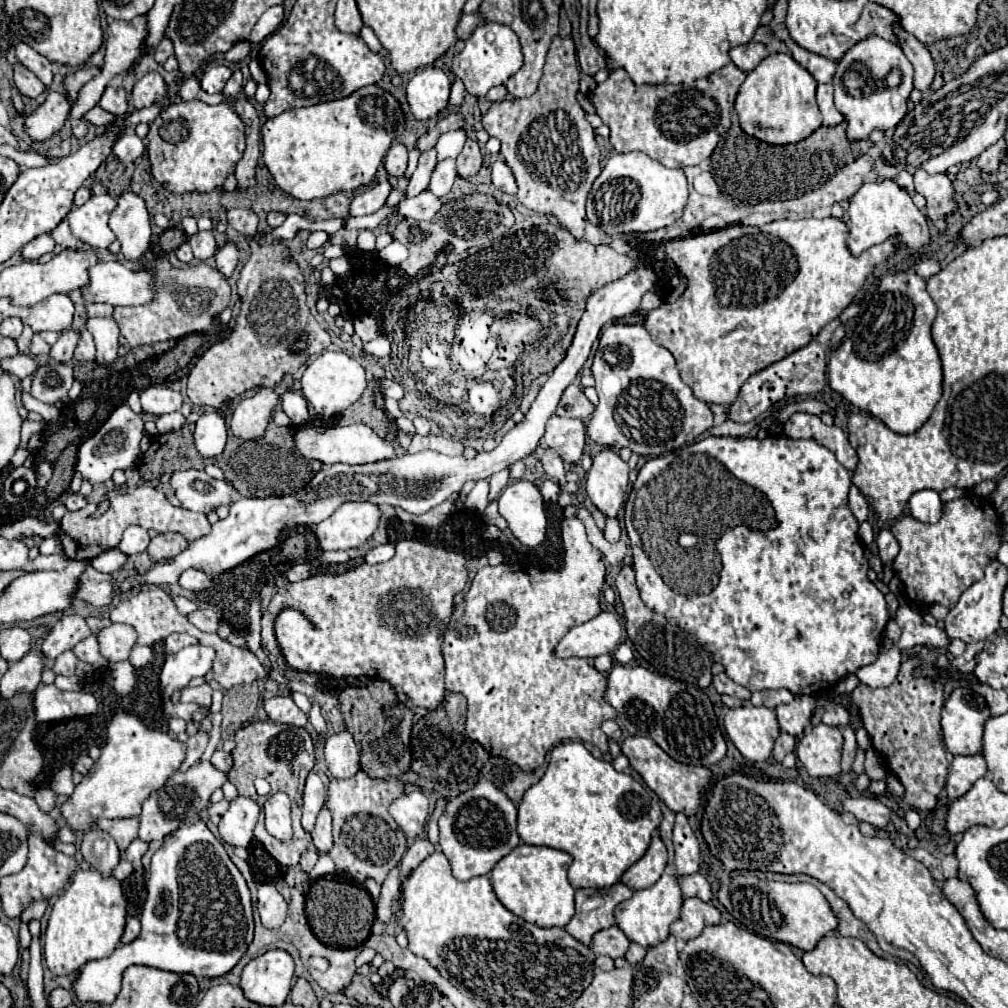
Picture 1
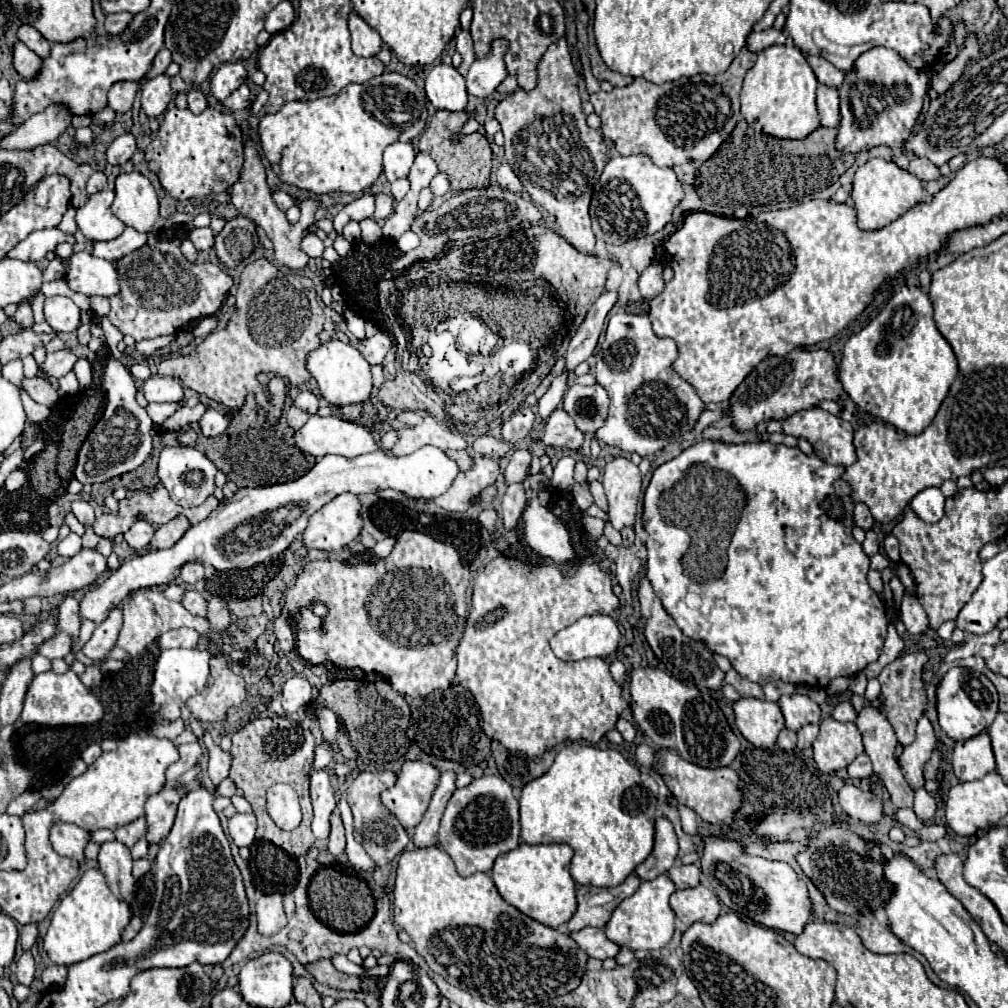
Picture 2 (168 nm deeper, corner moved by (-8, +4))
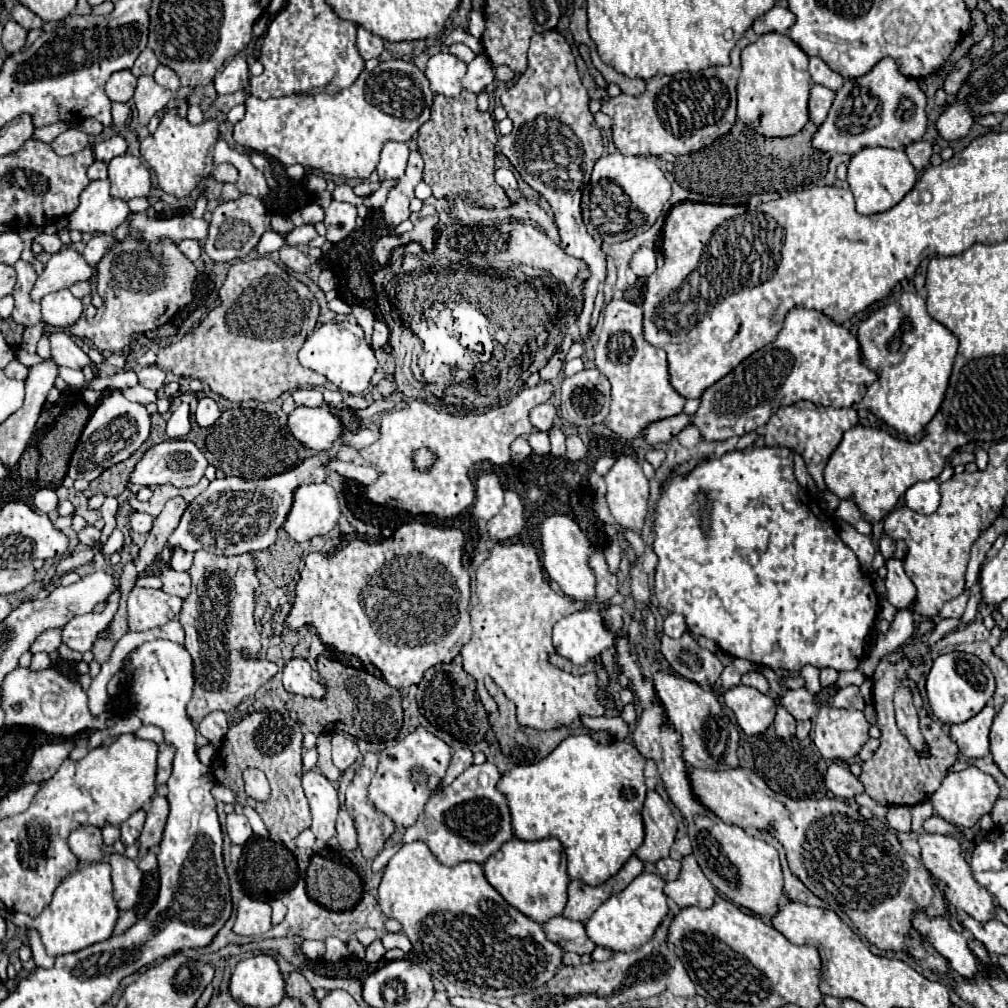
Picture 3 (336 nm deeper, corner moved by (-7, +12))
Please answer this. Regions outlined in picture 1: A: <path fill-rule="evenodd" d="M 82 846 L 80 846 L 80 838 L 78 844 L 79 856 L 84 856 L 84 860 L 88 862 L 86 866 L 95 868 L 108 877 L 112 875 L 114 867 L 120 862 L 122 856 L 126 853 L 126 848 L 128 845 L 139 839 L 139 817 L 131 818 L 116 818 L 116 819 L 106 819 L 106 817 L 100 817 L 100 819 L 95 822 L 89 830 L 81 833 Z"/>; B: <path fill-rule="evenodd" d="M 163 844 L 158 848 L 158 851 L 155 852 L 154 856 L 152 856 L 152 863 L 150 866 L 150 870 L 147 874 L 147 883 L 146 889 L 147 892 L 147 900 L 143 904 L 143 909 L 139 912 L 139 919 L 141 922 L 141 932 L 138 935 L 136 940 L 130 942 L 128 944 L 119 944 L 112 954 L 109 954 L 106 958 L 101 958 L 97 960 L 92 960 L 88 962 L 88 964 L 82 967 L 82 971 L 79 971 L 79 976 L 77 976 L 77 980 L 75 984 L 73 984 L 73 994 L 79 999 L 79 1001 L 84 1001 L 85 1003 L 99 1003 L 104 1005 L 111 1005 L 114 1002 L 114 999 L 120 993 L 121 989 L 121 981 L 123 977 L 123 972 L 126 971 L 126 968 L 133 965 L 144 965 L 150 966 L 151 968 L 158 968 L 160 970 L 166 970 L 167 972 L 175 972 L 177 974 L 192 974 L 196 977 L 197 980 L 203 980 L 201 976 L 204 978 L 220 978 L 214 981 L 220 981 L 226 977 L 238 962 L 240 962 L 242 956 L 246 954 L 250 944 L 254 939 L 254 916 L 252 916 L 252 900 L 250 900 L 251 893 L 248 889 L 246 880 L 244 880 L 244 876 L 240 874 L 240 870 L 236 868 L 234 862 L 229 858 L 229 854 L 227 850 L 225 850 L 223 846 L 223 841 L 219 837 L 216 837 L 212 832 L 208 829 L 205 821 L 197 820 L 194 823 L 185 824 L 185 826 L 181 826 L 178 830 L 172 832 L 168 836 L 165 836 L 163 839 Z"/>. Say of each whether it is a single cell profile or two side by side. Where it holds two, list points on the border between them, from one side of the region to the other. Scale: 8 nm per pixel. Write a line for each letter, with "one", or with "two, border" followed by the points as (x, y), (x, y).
A: two, border (94, 825), (103, 829), (113, 839), (118, 851), (122, 855)
B: one

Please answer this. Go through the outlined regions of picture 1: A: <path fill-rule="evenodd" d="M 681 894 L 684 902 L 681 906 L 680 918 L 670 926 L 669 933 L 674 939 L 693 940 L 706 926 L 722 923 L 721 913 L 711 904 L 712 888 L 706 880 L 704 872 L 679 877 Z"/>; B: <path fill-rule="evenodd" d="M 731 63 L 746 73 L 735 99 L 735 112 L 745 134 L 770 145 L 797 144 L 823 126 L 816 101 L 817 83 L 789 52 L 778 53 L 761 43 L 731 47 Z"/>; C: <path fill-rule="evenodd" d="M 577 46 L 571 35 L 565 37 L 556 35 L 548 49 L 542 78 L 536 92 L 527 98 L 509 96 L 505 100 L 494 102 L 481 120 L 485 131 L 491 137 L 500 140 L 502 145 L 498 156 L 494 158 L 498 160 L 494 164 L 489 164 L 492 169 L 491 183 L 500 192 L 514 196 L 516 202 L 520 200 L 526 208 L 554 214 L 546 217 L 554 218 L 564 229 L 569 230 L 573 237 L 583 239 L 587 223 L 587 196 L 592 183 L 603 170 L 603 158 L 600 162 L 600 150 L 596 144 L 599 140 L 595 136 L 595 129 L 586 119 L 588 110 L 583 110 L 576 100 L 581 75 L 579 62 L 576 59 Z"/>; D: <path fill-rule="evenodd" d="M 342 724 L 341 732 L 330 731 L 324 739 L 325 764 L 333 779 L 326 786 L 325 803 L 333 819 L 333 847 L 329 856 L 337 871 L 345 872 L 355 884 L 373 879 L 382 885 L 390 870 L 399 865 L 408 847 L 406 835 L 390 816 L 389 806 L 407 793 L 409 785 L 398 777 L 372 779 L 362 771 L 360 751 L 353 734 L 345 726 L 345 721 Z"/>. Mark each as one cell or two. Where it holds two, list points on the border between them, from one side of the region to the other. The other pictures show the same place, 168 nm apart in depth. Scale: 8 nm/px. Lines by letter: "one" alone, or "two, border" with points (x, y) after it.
A: two, border (684, 897), (699, 897), (709, 903)
B: two, border (770, 51), (759, 64), (746, 74)
C: two, border (498, 156), (510, 168), (515, 178), (516, 193), (514, 196)
D: two, border (361, 769), (348, 778), (333, 779)

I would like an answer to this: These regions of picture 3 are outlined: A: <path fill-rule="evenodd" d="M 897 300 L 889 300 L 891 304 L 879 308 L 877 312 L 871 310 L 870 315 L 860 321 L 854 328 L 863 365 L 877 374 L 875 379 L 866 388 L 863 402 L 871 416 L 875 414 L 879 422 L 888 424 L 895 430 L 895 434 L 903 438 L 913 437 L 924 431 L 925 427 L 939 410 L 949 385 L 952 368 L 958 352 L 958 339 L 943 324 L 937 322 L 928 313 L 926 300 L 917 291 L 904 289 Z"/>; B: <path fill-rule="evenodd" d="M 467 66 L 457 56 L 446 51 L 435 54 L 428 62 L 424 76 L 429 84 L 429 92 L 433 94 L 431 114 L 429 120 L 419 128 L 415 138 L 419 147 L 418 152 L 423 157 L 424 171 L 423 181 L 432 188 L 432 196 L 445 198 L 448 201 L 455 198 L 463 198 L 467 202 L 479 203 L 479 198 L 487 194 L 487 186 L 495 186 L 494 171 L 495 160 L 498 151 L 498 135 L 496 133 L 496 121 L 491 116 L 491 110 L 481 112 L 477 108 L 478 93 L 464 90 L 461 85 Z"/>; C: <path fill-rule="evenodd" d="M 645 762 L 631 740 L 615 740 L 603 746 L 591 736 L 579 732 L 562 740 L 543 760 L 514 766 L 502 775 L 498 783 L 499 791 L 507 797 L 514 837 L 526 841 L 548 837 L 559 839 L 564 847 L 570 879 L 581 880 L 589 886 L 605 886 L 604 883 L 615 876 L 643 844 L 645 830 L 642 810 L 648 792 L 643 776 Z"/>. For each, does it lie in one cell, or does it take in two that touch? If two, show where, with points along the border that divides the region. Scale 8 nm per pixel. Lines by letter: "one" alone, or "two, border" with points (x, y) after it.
A: one
B: two, border (463, 89), (457, 97), (447, 97), (442, 94), (433, 95)
C: one

